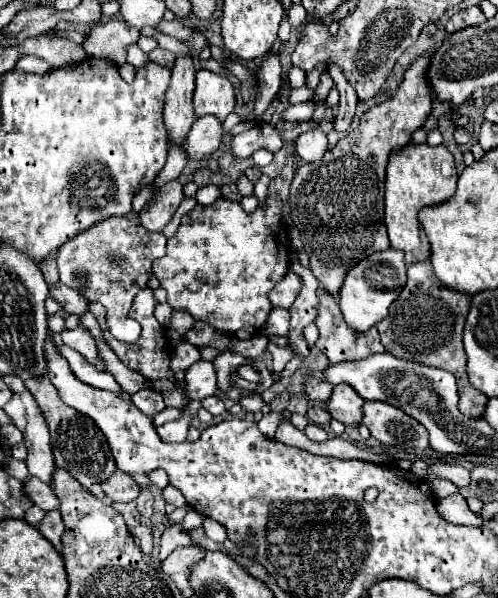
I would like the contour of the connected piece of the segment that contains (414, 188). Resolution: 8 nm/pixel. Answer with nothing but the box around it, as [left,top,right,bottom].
[385,144,457,264]

